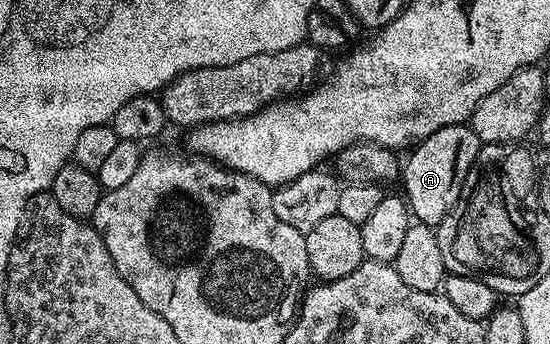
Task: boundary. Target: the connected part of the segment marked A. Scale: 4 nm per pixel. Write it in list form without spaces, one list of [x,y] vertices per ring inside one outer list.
[[[468,124],[452,125],[435,131],[408,154],[409,162],[403,165],[403,196],[410,214],[420,224],[436,227],[453,210],[482,144]]]

